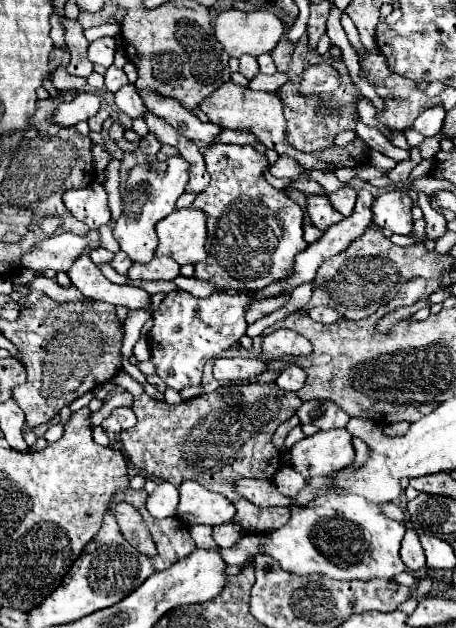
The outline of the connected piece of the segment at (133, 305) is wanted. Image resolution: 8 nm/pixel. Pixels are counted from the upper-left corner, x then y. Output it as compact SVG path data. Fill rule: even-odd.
M90 256L78 258L78 262L72 264L68 276L72 286L76 286L90 300L108 302L114 306L128 306L130 310L146 308L150 304L150 294L146 294L144 290L130 284L118 286L106 280L98 266L90 260Z

